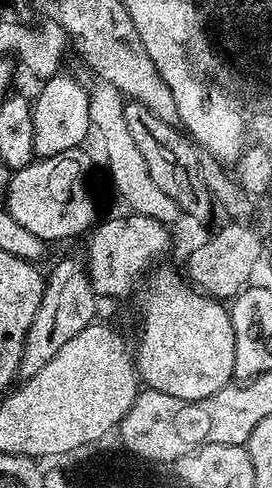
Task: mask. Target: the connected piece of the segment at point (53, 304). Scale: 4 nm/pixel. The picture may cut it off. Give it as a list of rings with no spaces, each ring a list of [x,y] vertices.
[[[58,264],[48,272],[48,283],[40,300],[40,310],[36,312],[36,318],[32,320],[32,326],[26,335],[24,354],[20,358],[18,376],[29,378],[36,375],[52,358],[56,358],[56,350],[65,346],[80,330],[95,323],[100,297],[94,293],[94,287],[90,285],[90,277],[85,267],[73,268],[70,264]]]

